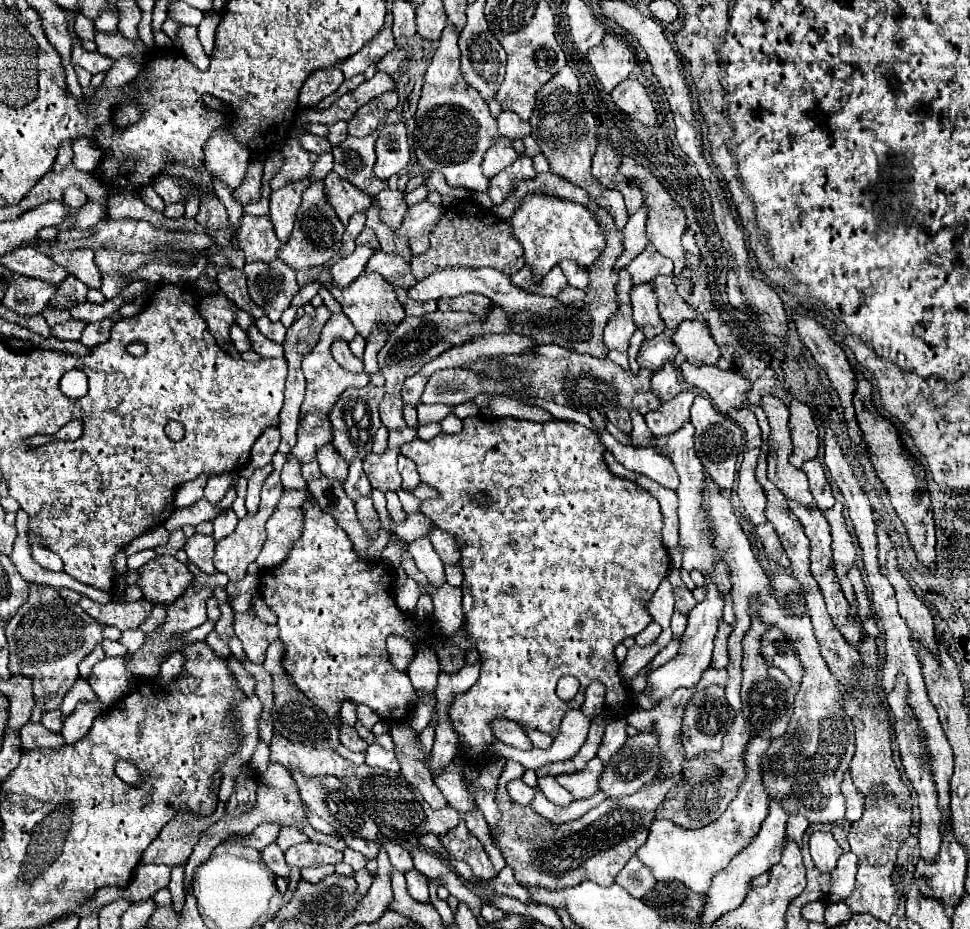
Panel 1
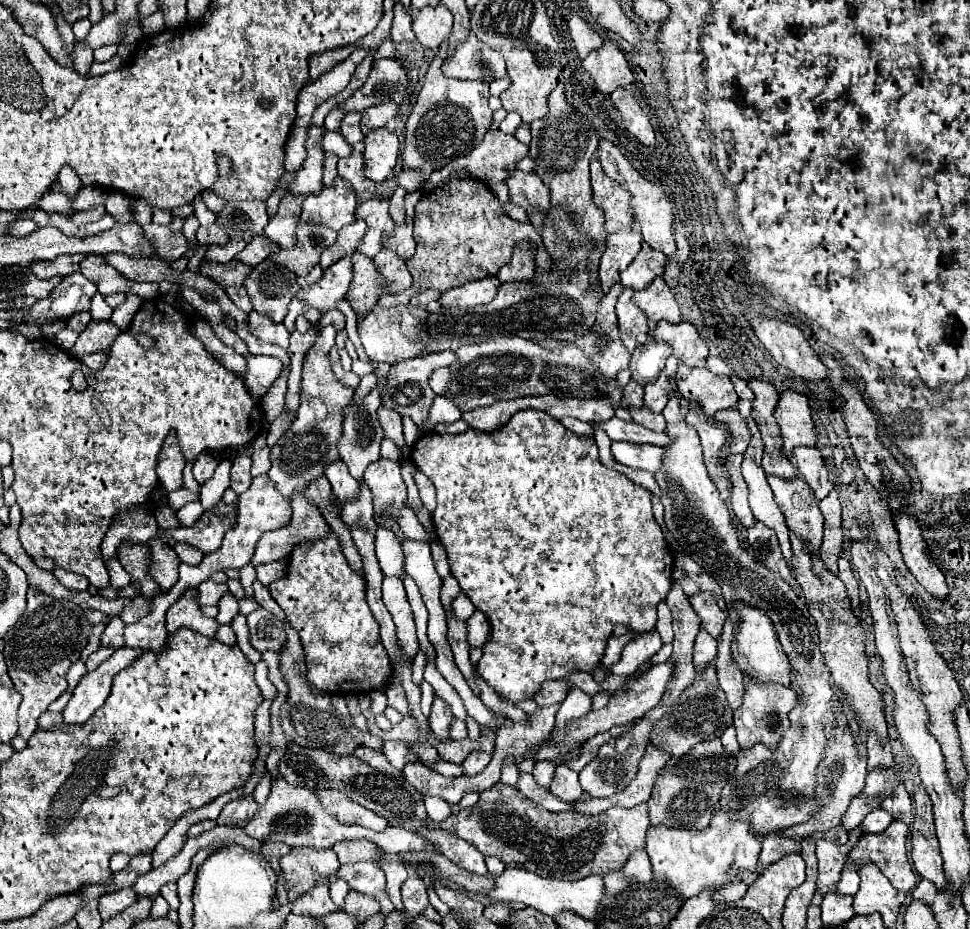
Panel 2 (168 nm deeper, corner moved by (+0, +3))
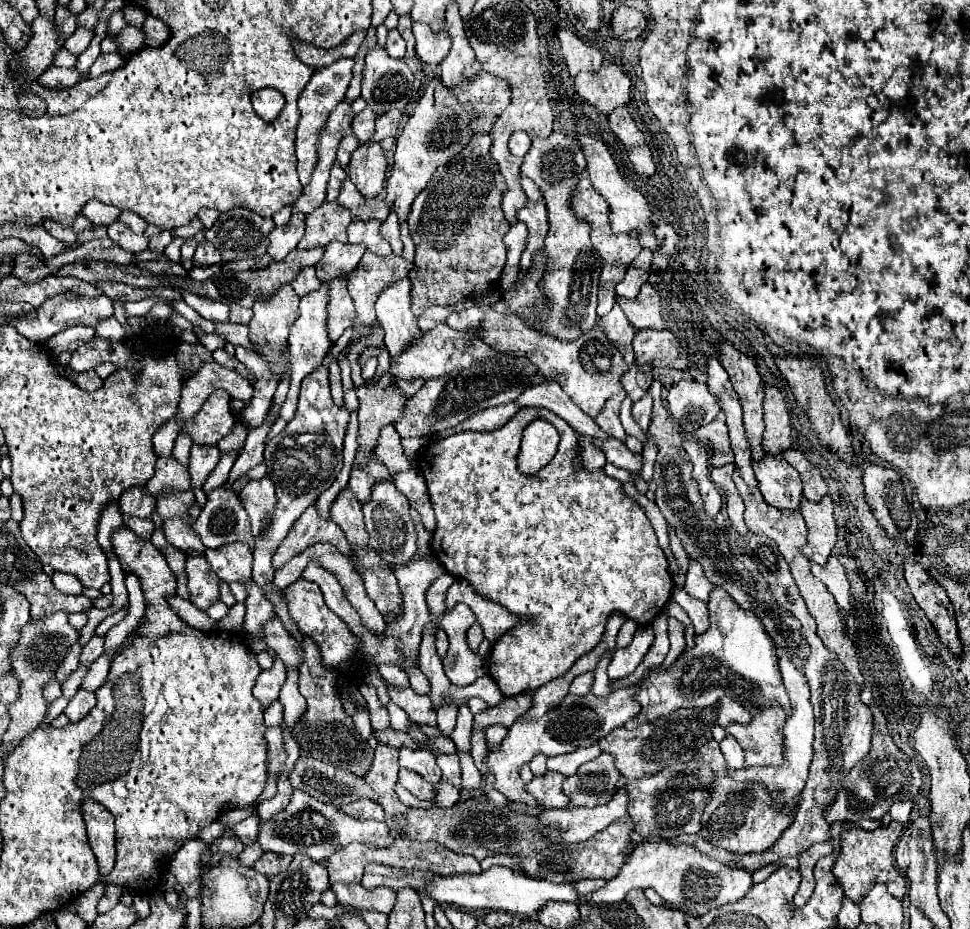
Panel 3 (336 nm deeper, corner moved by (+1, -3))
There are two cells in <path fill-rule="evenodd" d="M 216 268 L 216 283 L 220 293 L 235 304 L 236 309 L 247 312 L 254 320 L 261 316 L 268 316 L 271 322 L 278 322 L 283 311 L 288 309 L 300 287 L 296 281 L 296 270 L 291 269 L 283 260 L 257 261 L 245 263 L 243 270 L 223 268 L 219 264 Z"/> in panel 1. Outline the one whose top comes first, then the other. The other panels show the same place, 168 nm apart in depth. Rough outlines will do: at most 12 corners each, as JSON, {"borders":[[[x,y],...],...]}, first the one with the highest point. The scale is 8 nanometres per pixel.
{"borders":[[[283,260],[245,263],[249,297],[278,322],[300,287]],[[216,268],[220,293],[254,320],[265,315],[250,300],[243,270]]]}

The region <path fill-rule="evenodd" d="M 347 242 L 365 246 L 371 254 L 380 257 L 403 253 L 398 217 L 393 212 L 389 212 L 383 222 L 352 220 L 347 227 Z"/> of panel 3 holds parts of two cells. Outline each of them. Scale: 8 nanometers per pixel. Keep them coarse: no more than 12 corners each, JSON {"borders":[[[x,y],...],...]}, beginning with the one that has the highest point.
{"borders":[[[389,212],[381,222],[380,234],[392,248],[401,256],[403,244],[398,217]],[[352,220],[347,242],[387,257],[392,248],[382,238],[381,222]]]}

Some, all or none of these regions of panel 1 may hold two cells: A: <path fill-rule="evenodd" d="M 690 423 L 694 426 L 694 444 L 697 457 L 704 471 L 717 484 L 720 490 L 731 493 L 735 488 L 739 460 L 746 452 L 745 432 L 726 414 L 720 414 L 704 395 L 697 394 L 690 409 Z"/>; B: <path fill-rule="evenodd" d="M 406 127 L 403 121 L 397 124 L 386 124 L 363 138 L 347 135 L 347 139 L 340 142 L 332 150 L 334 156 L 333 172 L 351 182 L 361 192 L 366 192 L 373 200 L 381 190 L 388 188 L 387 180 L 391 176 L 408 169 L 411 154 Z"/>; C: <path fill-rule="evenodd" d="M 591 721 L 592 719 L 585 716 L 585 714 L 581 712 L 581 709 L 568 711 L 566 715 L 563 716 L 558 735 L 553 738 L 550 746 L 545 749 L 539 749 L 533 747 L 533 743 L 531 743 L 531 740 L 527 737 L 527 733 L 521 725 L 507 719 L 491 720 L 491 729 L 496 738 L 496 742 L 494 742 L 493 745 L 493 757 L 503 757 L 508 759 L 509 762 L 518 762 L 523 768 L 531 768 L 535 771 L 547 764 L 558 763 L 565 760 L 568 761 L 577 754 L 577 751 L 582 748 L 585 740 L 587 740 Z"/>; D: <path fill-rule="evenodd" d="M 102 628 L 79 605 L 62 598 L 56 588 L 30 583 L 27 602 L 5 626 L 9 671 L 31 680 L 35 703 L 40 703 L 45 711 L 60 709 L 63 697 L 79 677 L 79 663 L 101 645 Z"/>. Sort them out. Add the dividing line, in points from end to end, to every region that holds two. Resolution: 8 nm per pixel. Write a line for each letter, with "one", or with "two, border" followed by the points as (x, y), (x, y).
A: one
B: two, border (378, 131), (374, 142), (375, 160), (372, 170), (379, 179), (386, 181)
C: two, border (496, 740), (499, 739), (508, 745), (521, 749), (532, 747)
D: one

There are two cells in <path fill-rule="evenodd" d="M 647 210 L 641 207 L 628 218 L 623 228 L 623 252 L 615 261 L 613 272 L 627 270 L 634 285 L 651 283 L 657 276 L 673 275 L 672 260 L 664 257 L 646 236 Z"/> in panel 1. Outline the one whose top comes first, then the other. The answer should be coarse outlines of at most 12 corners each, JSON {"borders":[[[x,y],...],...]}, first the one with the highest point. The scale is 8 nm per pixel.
{"borders":[[[641,207],[623,228],[623,252],[613,272],[622,269],[649,244],[647,210]],[[651,243],[624,268],[634,285],[673,275],[672,260]]]}

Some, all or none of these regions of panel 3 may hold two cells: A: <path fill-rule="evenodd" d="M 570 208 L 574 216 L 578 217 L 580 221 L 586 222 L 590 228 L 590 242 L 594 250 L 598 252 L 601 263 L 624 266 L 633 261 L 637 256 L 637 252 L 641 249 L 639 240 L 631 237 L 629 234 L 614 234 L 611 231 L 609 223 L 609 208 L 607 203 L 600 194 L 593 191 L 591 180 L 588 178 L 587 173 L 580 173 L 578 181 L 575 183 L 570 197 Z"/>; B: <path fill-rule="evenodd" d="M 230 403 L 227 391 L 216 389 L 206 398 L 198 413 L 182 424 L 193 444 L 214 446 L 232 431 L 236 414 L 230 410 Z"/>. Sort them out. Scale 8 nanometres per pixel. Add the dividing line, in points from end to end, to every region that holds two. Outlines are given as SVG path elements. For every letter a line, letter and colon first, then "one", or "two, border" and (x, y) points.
A: one
B: one

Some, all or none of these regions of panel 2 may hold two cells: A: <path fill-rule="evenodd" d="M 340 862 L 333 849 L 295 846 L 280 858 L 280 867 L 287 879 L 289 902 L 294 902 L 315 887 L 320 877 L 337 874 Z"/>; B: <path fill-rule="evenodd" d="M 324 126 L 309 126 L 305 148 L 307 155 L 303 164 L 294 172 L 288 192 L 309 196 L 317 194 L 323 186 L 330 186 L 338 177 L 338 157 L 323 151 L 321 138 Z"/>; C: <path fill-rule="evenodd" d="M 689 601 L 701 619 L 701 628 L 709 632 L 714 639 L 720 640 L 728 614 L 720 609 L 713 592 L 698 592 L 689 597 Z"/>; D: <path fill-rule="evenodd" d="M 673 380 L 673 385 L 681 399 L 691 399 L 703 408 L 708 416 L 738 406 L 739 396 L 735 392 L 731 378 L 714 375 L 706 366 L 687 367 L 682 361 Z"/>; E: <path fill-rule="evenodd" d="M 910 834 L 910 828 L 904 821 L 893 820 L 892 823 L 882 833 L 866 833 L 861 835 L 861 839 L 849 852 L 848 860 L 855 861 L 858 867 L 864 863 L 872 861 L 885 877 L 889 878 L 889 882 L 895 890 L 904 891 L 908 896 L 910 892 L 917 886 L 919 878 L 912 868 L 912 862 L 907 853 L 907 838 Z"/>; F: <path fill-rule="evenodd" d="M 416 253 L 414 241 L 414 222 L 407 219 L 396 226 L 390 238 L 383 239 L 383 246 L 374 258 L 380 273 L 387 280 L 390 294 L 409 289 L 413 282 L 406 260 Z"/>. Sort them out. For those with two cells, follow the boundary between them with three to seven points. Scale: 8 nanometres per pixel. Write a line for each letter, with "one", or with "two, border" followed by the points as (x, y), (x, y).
A: one
B: two, border (325, 152), (321, 174), (323, 185)
C: one
D: one
E: one
F: two, border (383, 246), (389, 245), (406, 259)

